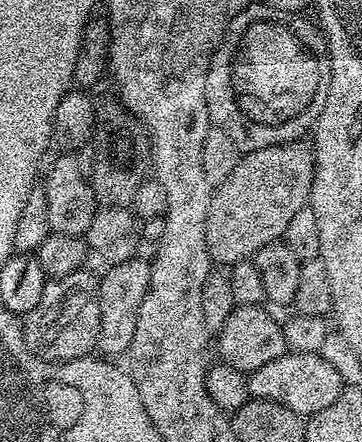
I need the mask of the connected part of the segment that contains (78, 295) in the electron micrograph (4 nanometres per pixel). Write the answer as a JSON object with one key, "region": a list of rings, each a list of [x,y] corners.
{"region":[[[88,270],[74,274],[66,274],[49,279],[42,290],[42,298],[38,298],[38,306],[30,310],[22,320],[24,341],[29,350],[40,360],[49,362],[67,362],[83,360],[89,355],[91,348],[97,347],[100,339],[100,281]]]}

